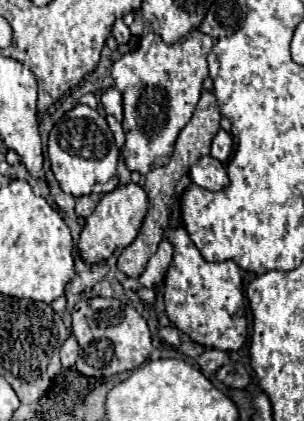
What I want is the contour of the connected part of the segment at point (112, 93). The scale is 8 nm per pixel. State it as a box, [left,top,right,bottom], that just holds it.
[102,87,122,121]

